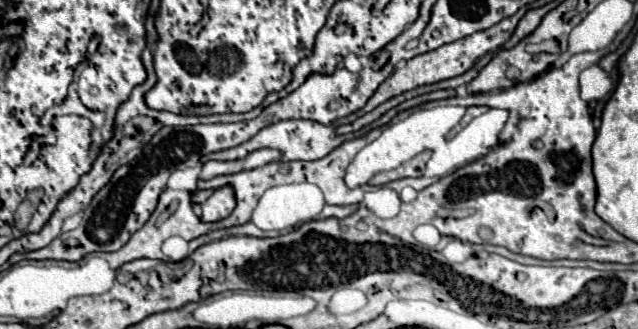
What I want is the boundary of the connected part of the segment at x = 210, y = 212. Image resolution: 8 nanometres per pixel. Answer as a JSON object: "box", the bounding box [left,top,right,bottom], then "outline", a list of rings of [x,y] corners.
{"box":[201,187,235,223],"outline":[[[223,187],[213,191],[213,195],[201,205],[201,221],[213,223],[231,215],[235,207],[235,193],[231,187]]]}

